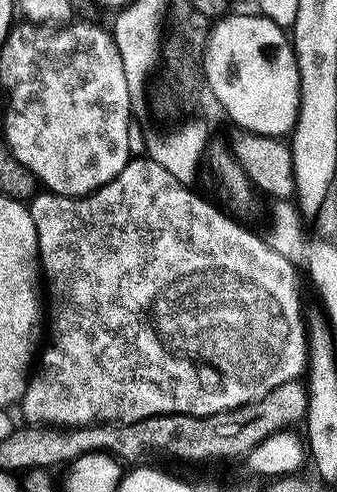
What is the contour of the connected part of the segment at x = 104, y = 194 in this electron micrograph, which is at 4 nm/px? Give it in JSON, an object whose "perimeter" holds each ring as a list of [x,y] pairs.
{"perimeter":[[[144,156],[134,157],[111,184],[85,198],[64,198],[41,192],[33,199],[29,211],[35,220],[41,268],[47,283],[47,341],[21,405],[28,425],[78,429],[80,426],[139,423],[163,415],[206,418],[263,400],[275,392],[275,388],[298,381],[308,371],[311,334],[305,331],[305,302],[301,299],[302,275],[299,270],[273,251],[261,234],[252,234],[228,218],[231,217],[228,213],[223,214],[207,199],[200,198],[195,190]]]}

